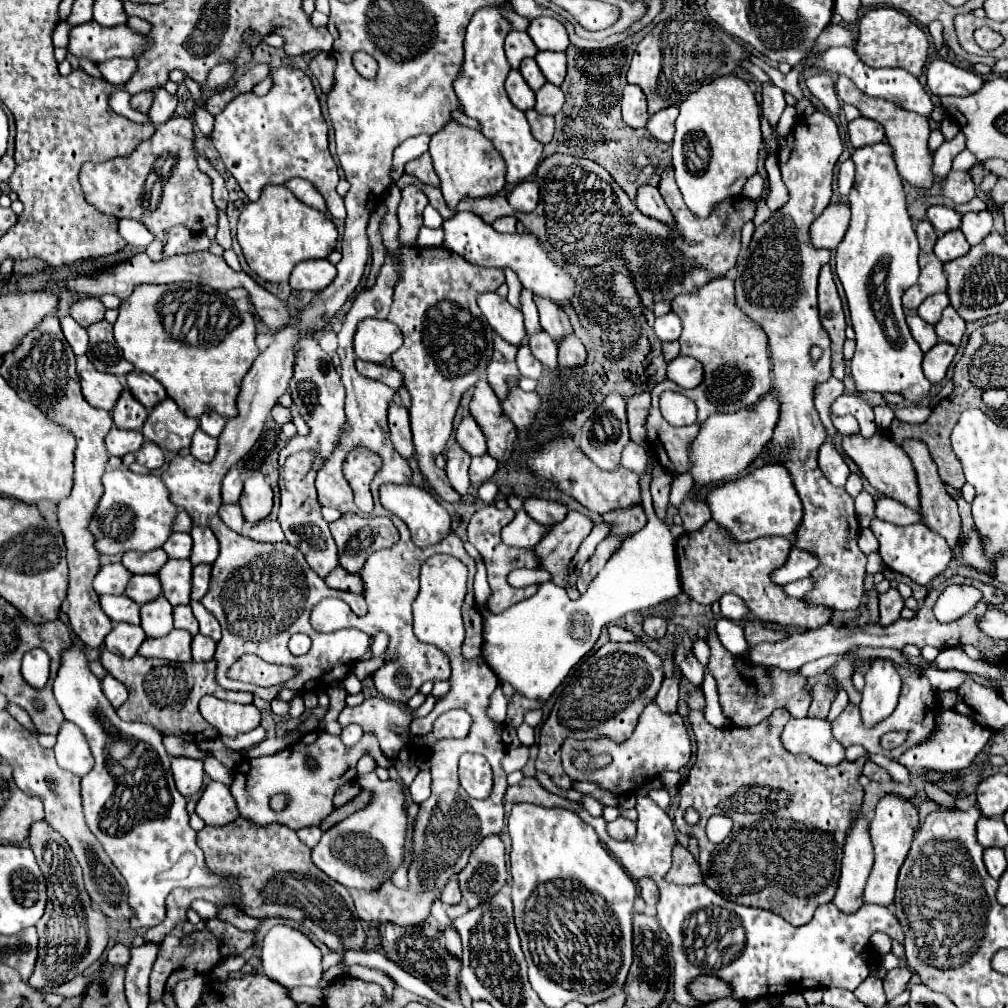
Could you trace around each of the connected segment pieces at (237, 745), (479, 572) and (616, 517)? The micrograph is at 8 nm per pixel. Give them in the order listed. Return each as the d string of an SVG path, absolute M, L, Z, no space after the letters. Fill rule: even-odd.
M258 726L256 729L249 733L240 734L234 738L227 736L219 736L219 739L230 749L234 751L240 751L248 746L258 744L264 740L265 730L262 726Z
M476 561L476 574L473 587L477 604L481 608L487 609L487 602L491 595L491 589L487 581L487 571L483 561Z
M642 507L618 509L616 513L606 513L602 517L610 525L610 535L608 537L616 535L620 539L626 539L628 535L640 531L646 525L646 515L644 515Z

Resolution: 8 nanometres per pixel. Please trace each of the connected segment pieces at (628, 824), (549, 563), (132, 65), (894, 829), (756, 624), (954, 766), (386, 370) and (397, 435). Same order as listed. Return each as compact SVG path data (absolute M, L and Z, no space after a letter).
M618 817L616 821L608 823L608 835L612 839L634 839L636 837L636 823L626 817Z
M570 511L564 521L550 527L548 535L536 545L536 553L540 553L540 565L552 573L552 581L560 587L568 583L568 565L578 551L580 543L590 535L594 523L578 513Z
M108 59L98 65L98 71L102 73L106 81L120 85L128 81L128 77L132 77L132 73L136 71L136 61L134 59Z
M888 793L884 795L874 811L874 817L870 821L870 837L874 843L874 867L868 877L866 889L864 889L864 903L876 903L876 905L890 905L894 901L894 891L896 891L896 879L898 871L910 851L910 843L914 837L914 831L920 827L920 817L918 817L918 807L912 805L908 799Z
M744 621L744 637L750 647L764 643L764 641L782 641L788 637L784 631L774 631L766 627L762 621Z
M944 709L936 717L936 729L932 731L932 735L926 741L910 747L898 761L906 765L912 775L924 775L928 771L960 771L976 759L976 755L986 747L988 739L988 729L976 725L976 721L972 721L970 717L960 717L960 713L952 713L952 709Z
M356 359L356 369L370 379L378 379L386 385L390 385L392 389L400 389L402 387L402 377L398 375L398 371L394 367L386 367L386 365L376 365L376 363L368 363L362 359Z
M392 403L390 411L388 411L388 427L390 427L390 441L392 441L394 449L404 459L410 459L414 455L414 445L412 445L408 409Z

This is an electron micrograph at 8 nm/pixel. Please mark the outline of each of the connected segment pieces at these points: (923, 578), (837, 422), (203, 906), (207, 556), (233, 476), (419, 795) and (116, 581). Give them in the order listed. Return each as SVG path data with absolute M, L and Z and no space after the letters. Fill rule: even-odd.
M874 519L870 528L874 531L876 539L880 541L880 557L884 561L884 565L892 571L898 571L902 575L908 575L912 581L920 583L920 585L928 585L936 575L940 575L950 559L952 559L952 549L948 547L948 543L944 541L944 537L940 537L938 533L932 533L928 527L916 523L916 525L908 525L908 527L900 527L888 521Z
M830 413L830 419L832 419L832 425L834 425L842 435L858 433L858 421L856 421L856 417L852 417L852 415L838 417L838 415L832 415L832 413Z
M196 899L196 901L192 901L192 905L190 905L204 921L208 921L208 919L214 919L216 917L216 911L218 911L218 907L214 905L214 903L210 903L210 901L204 901L204 899Z
M194 527L190 531L192 539L194 539L194 547L192 547L192 555L190 561L192 565L198 563L214 563L218 557L218 539L214 537L214 533L208 527Z
M232 467L224 481L222 481L222 501L224 503L238 503L242 493L242 479L240 479L240 471L236 467Z
M420 771L410 785L410 797L414 803L422 803L430 797L430 771Z
M112 563L100 569L100 573L94 577L94 591L98 595L122 595L132 573L122 563Z

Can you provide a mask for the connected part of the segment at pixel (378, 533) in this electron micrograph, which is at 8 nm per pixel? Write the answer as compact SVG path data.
M344 513L330 523L330 531L338 545L340 567L350 573L358 573L374 551L392 547L398 541L398 529L390 517L360 517L356 513Z

